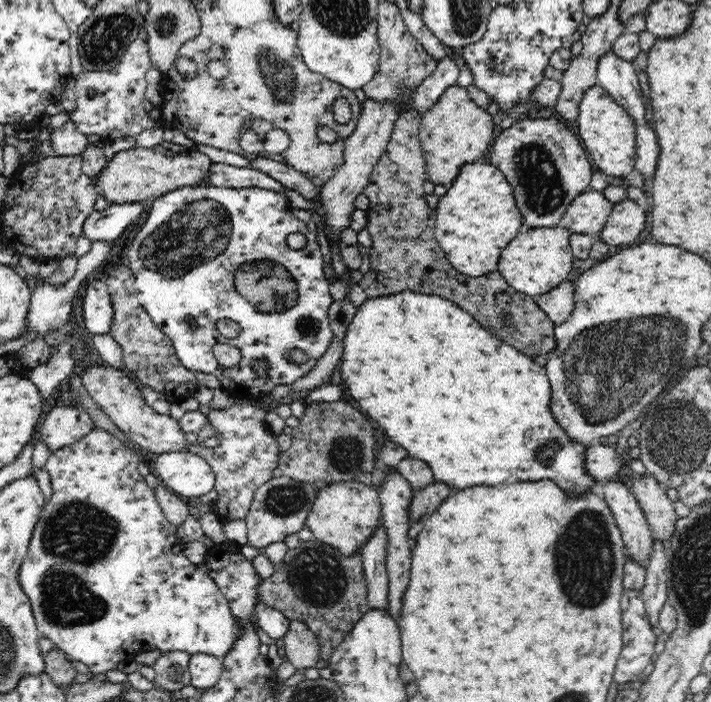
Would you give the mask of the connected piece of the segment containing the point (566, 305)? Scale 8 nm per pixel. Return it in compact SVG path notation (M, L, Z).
M571 281L562 282L546 294L536 295L536 304L549 316L555 324L562 324L568 320L575 306L574 287Z

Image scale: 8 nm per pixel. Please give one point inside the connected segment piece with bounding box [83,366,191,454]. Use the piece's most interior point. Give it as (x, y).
(115, 392)

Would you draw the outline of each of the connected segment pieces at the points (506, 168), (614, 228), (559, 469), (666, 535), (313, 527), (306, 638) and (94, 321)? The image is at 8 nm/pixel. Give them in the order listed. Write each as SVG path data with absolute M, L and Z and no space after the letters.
M536 115L520 118L495 138L487 160L498 166L512 183L524 229L558 226L572 200L590 189L594 174L578 138L556 116L550 119Z
M626 199L614 203L614 208L608 216L608 222L597 234L597 238L608 246L622 248L631 246L644 230L646 216L644 202L639 203Z
M404 289L403 291L367 297L358 307L352 322L348 325L342 339L343 349L340 363L342 388L349 400L360 408L371 421L382 426L382 430L389 438L403 446L410 457L419 458L430 465L434 479L442 480L452 489L460 490L471 486L496 486L511 481L538 482L550 478L560 487L574 493L581 493L592 489L594 482L576 482L576 480L590 480L585 474L583 465L585 447L581 444L569 442L568 435L555 423L549 409L551 385L545 367L538 366L534 357L524 354L524 351L502 342L492 331L488 332L472 314L460 308L456 303L436 294L426 294L420 291Z
M641 475L632 482L631 491L650 523L653 539L660 539L668 547L675 522L679 520L674 512L673 501L666 493L667 487L652 475Z
M360 481L327 483L317 488L305 526L314 538L337 548L344 555L355 553L372 536L382 517L382 503L377 488Z
M290 620L290 626L282 637L283 659L292 663L296 671L304 672L312 667L320 667L323 661L316 634L300 620Z
M95 279L86 283L84 298L82 298L82 314L84 324L92 334L106 334L113 317L110 293L106 283Z

